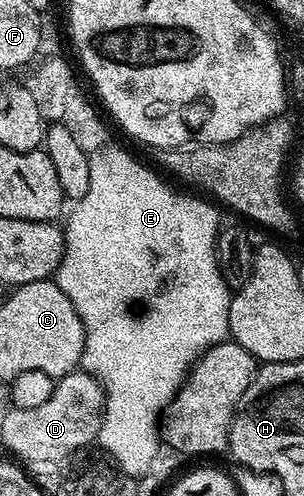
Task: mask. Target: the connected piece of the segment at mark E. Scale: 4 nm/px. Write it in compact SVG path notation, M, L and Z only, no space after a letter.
M105 146L90 159L91 186L87 186L87 194L76 201L73 217L69 225L64 225L65 256L55 273L55 283L71 298L75 310L81 315L85 324L85 349L81 355L80 367L90 376L96 376L105 390L105 419L101 422L99 444L102 444L114 463L127 473L128 476L140 478L154 466L153 459L157 456L159 445L159 421L179 385L184 381L192 363L205 351L216 344L224 344L230 339L229 335L229 301L231 290L225 285L221 277L221 270L217 266L219 255L217 248L217 212L208 199L200 195L188 196L177 188L172 188L165 180L160 180L145 164L140 164L129 152L121 148Z

